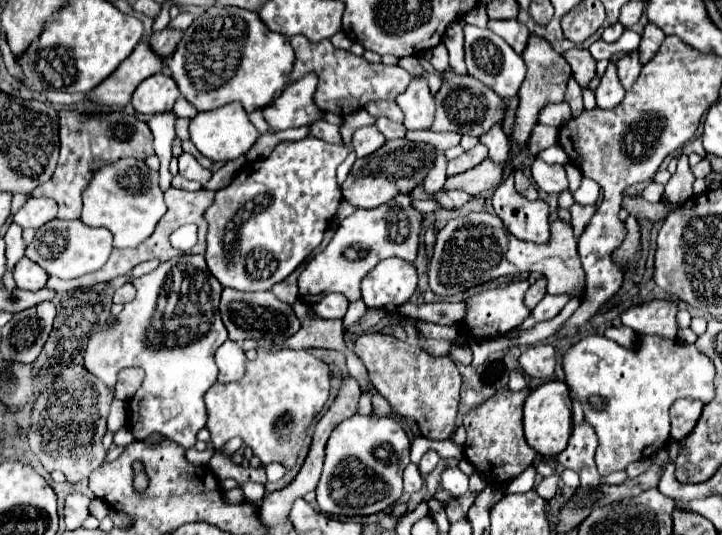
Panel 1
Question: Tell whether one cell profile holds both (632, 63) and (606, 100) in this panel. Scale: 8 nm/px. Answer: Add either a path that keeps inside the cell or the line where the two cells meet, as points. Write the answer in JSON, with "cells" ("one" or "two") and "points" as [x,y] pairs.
{"cells":"two","points":[[616,63],[616,72],[620,84],[623,86],[623,89],[626,92]]}

